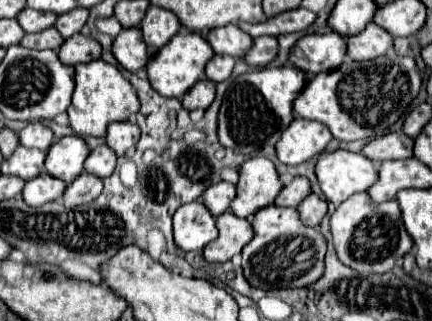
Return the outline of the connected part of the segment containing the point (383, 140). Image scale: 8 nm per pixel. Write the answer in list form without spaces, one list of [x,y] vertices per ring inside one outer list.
[[[387,133],[371,139],[363,147],[363,155],[373,163],[381,163],[387,159],[409,159],[413,157],[413,139],[405,133]]]

